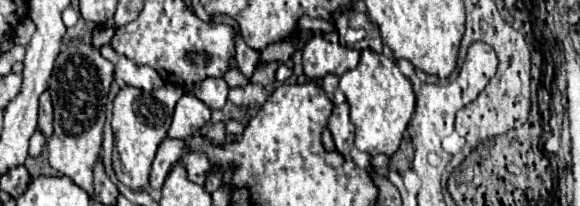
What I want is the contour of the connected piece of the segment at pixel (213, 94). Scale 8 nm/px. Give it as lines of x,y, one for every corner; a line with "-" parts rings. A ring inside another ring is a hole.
208,77
192,87
192,93
200,101
204,101
210,109
222,109
228,101
228,91
230,91
228,83
224,79
214,79
214,77

